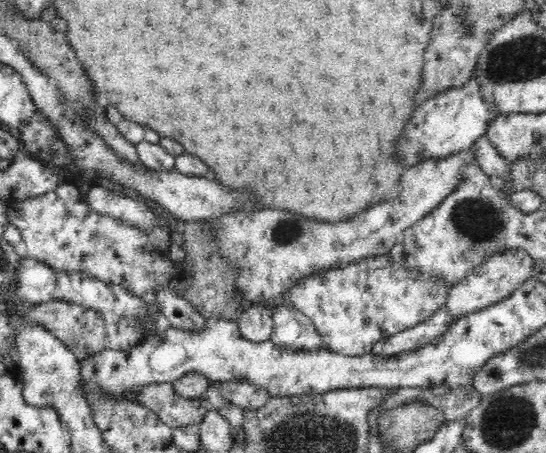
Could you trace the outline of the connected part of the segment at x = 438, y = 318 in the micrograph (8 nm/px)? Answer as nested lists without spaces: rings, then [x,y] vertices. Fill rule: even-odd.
[[[444,302],[426,320],[400,332],[382,336],[374,344],[373,353],[378,356],[390,356],[434,343],[448,334],[457,320],[458,316],[454,316],[447,303]]]

